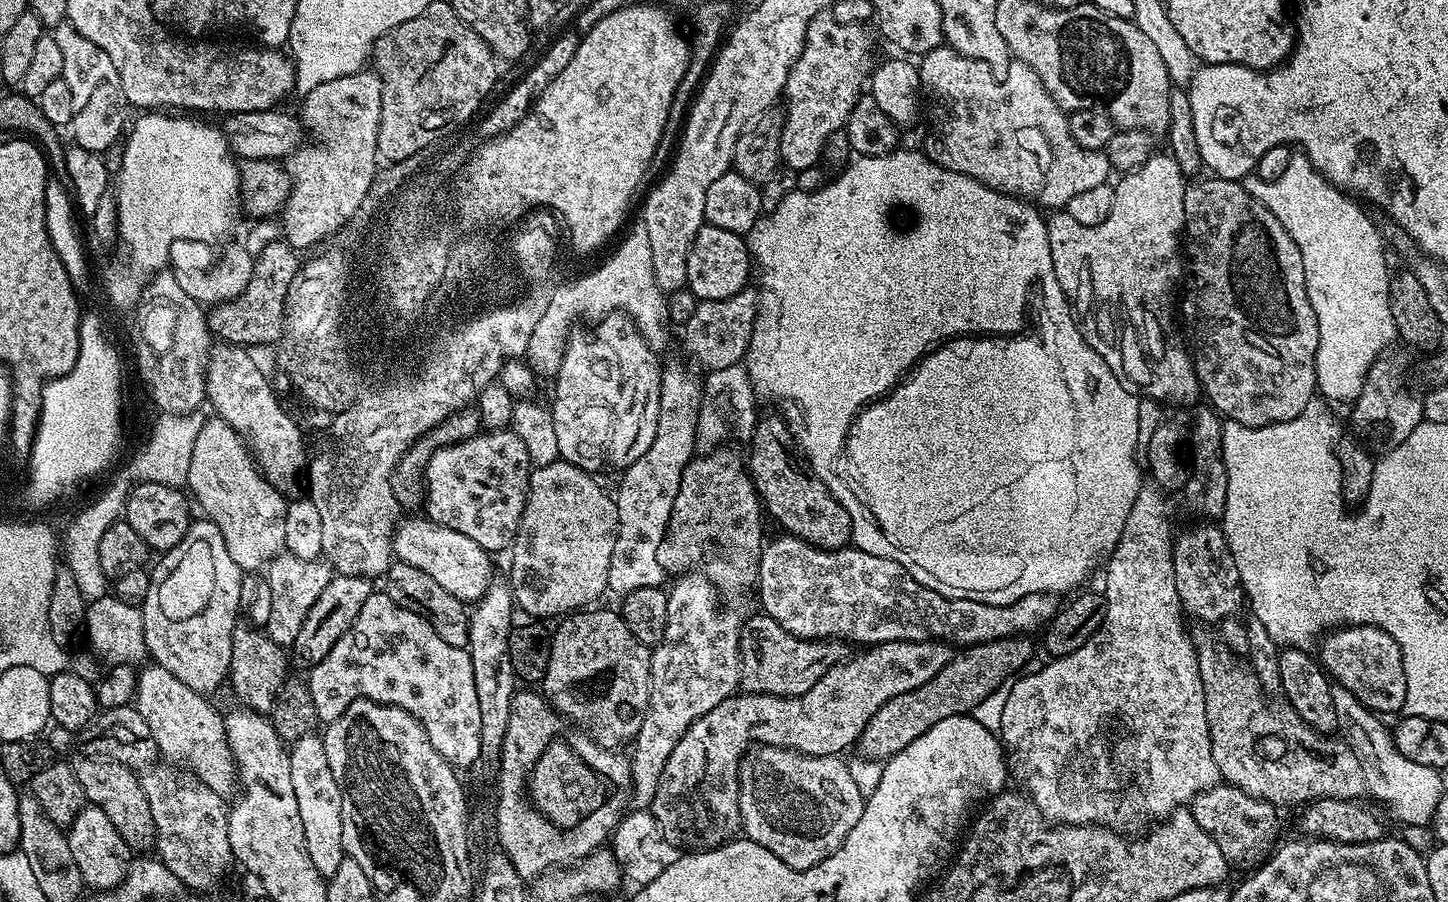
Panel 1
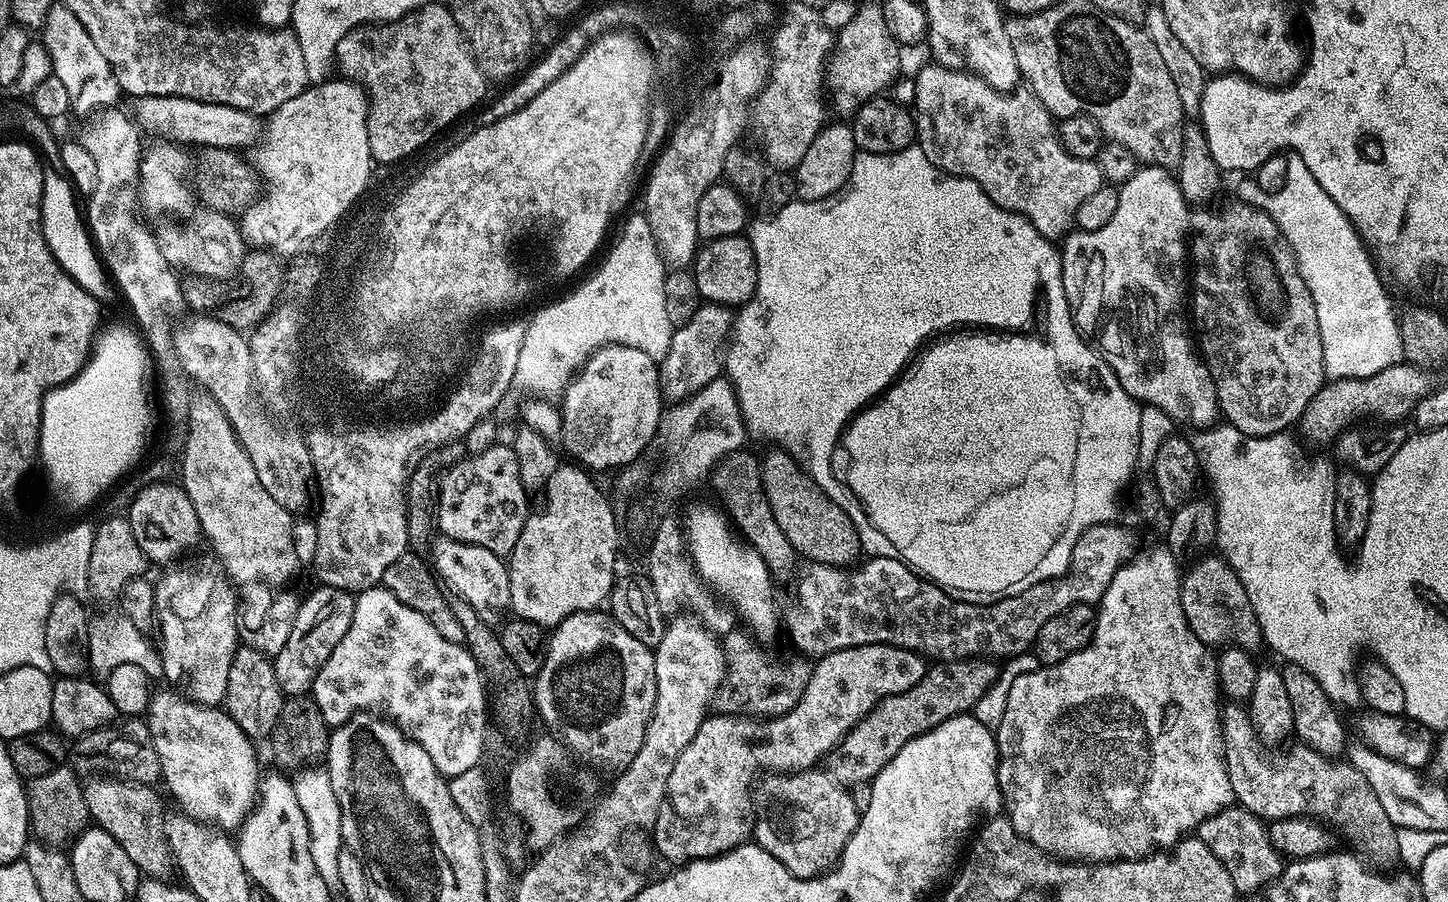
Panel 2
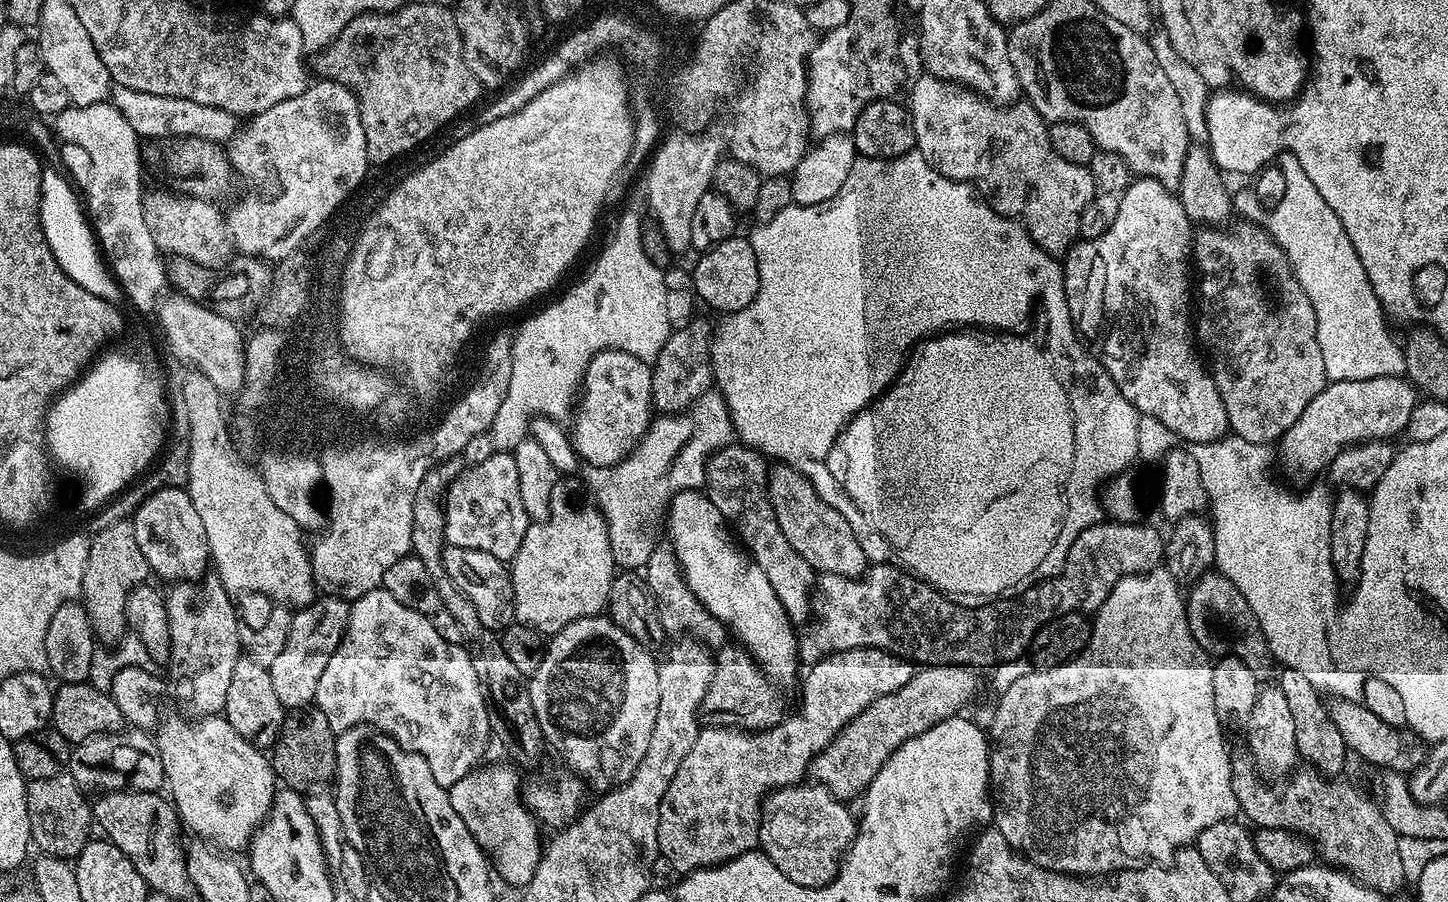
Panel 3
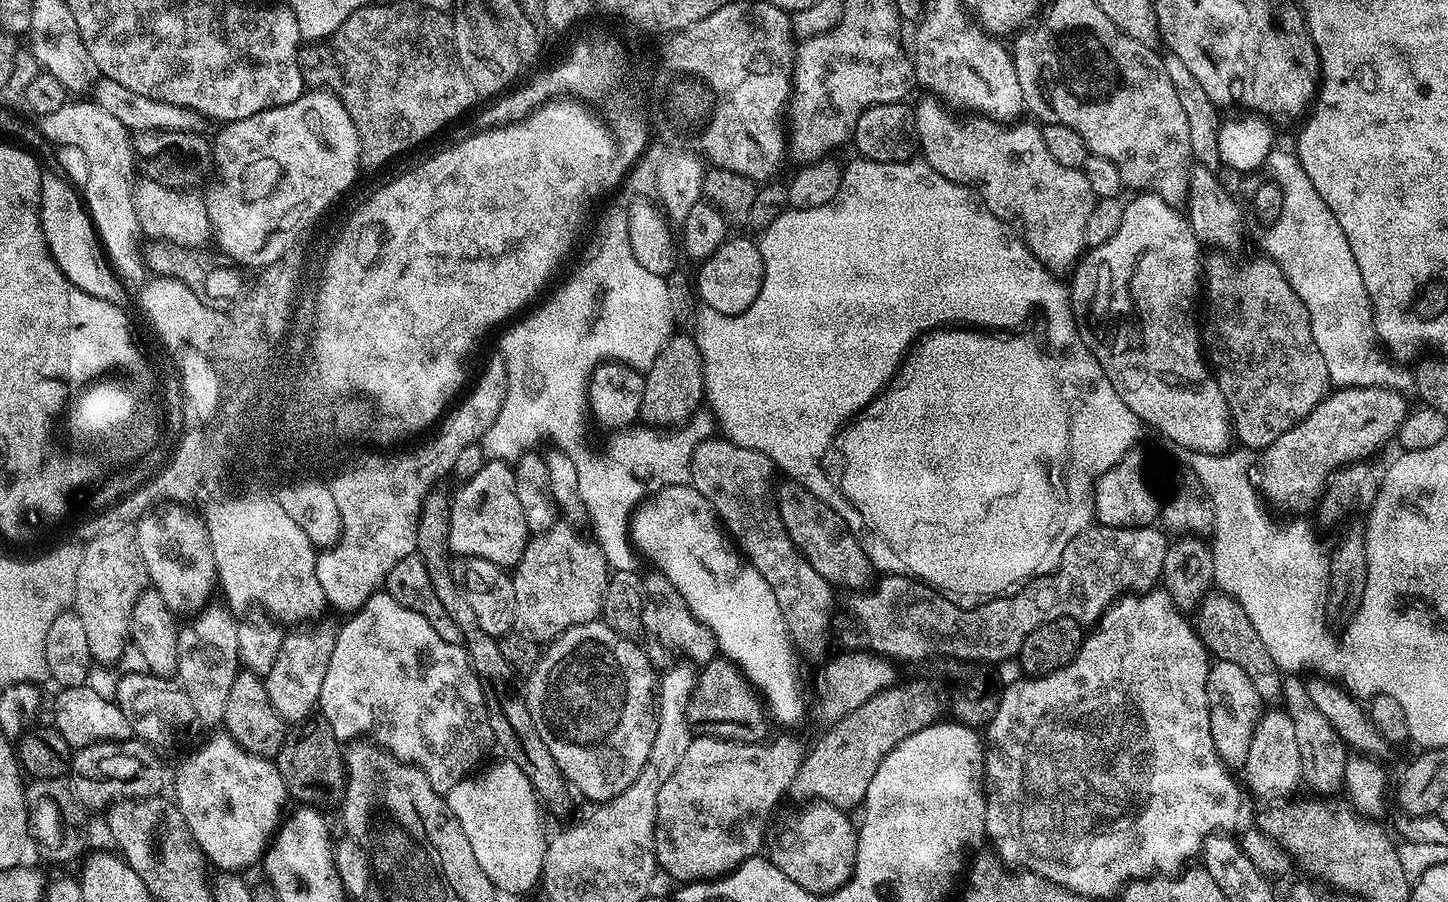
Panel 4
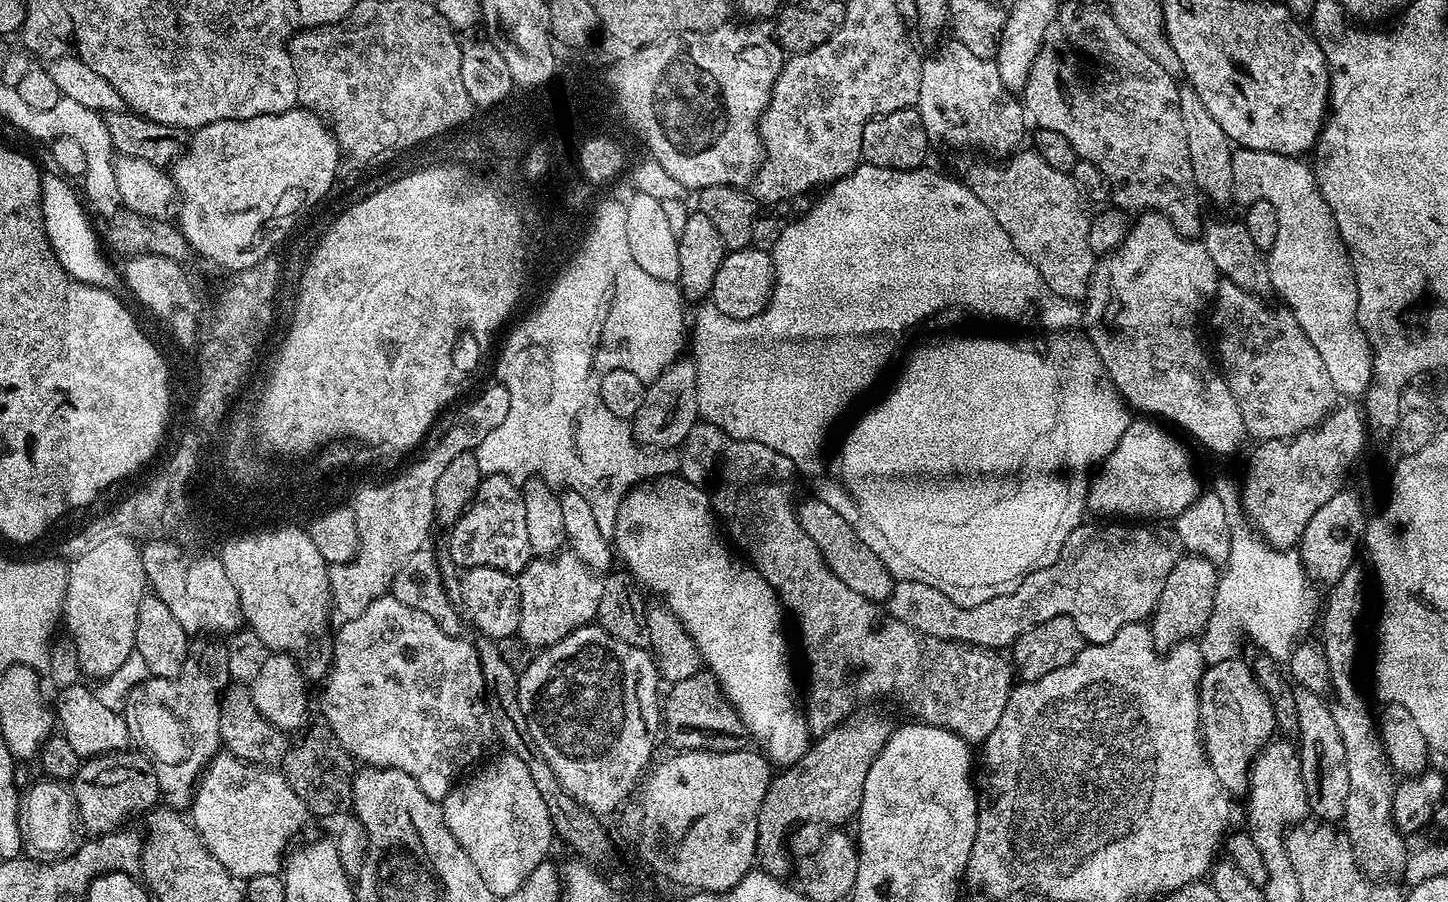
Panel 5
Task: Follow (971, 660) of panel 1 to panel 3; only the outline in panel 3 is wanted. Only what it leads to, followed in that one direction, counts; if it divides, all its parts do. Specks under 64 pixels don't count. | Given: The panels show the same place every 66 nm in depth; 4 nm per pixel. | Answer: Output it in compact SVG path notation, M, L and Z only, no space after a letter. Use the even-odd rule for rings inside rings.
M971 663L929 664L921 667L902 690L886 694L862 714L858 714L812 759L810 776L817 785L829 788L838 799L845 802L867 793L872 780L882 766L907 740L920 736L938 726L938 722L963 713L964 707L976 696L980 676Z

